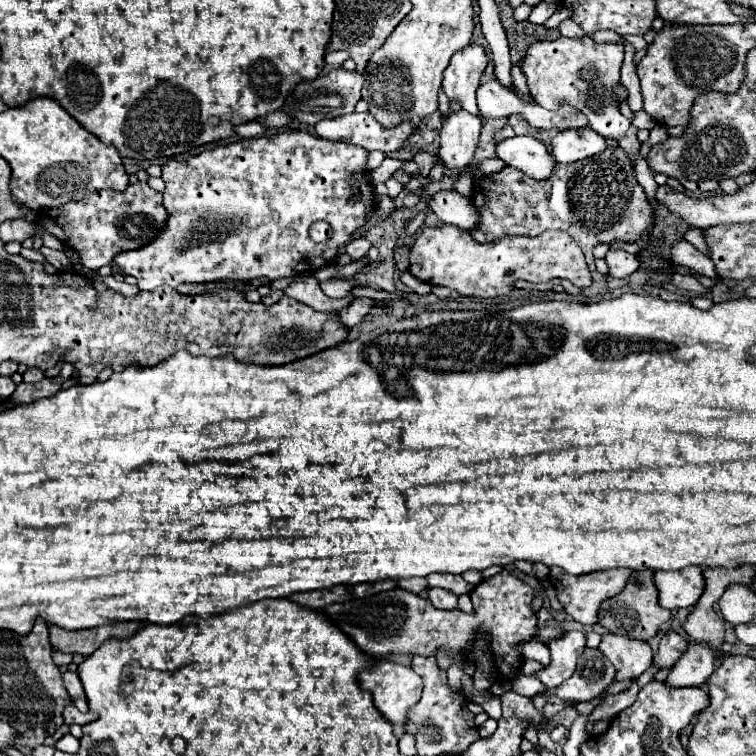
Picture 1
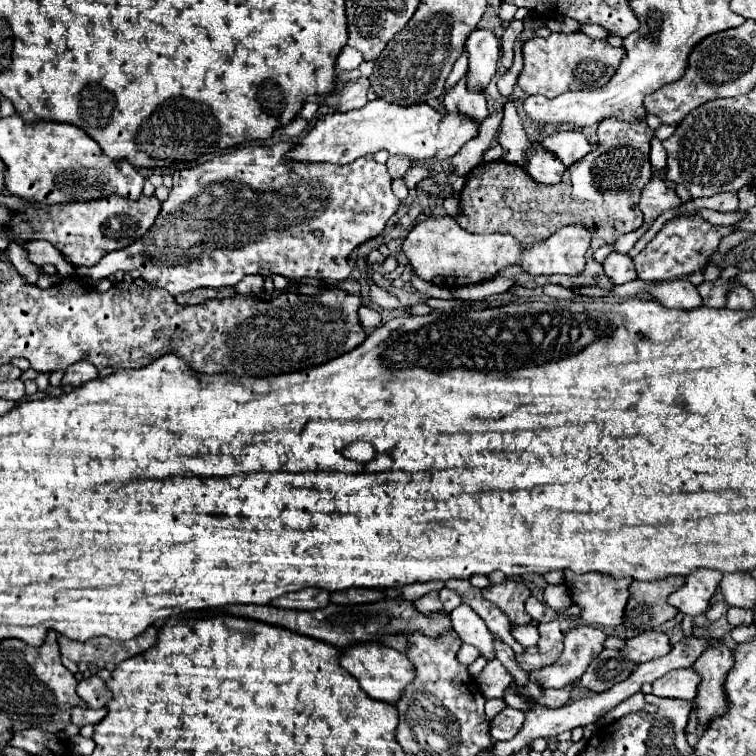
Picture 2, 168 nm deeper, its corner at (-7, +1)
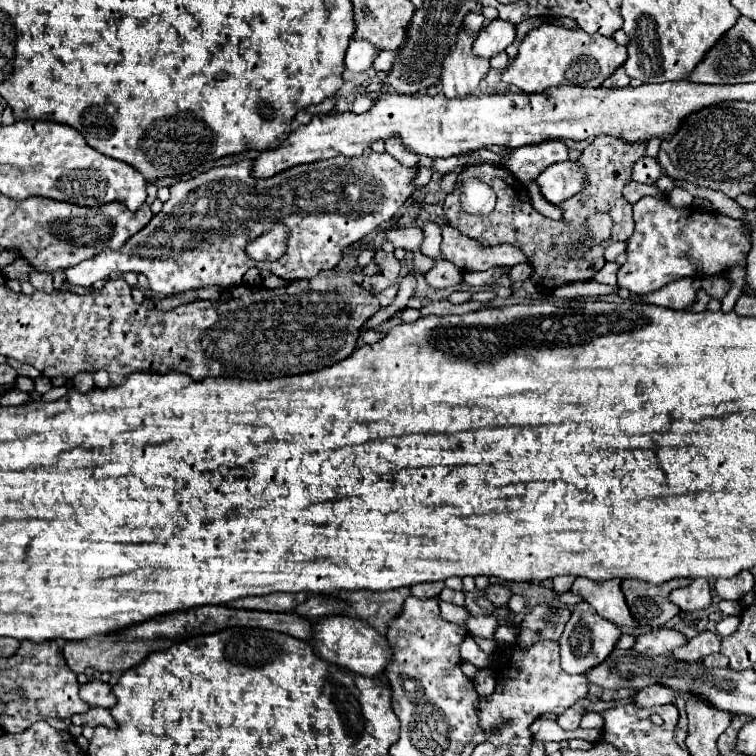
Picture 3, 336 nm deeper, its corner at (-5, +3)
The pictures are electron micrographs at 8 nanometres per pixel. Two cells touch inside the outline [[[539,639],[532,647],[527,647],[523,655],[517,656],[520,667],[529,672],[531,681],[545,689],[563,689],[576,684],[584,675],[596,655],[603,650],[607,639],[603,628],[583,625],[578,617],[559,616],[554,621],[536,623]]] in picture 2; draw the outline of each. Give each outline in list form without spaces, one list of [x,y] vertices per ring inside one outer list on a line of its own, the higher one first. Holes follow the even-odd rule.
[[[559,615],[554,621],[537,622],[539,639],[534,646],[527,647],[523,655],[517,656],[520,667],[530,673],[556,662],[562,654],[565,635],[578,624],[581,624],[578,617]]]
[[[578,624],[568,631],[562,654],[551,665],[530,672],[531,681],[545,689],[563,689],[576,684],[596,655],[603,650],[607,639],[603,628]]]

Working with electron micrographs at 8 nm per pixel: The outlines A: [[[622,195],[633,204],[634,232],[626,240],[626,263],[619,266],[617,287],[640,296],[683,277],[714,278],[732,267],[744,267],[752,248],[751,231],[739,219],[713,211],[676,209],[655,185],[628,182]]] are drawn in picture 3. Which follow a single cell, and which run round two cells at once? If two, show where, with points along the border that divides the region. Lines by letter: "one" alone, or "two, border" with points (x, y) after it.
A: two, border (661, 194), (644, 195), (633, 204)

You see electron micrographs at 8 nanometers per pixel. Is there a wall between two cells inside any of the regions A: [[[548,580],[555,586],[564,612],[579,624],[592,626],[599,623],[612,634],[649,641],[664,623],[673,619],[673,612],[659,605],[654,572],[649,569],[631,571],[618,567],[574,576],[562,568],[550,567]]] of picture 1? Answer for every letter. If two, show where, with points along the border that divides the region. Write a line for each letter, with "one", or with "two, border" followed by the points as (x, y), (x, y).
A: two, border (632, 571), (620, 592), (611, 598), (607, 598), (600, 605), (597, 616), (598, 622)

